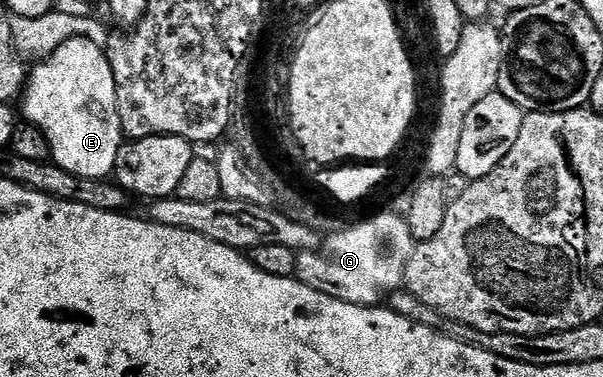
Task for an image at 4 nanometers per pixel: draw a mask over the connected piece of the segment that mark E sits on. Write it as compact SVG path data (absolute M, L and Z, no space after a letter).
M87 38L67 39L50 57L32 66L23 90L24 101L24 120L43 131L53 164L63 167L63 171L71 171L71 175L87 179L105 179L112 174L123 144L123 134L115 99L115 75L104 48Z

